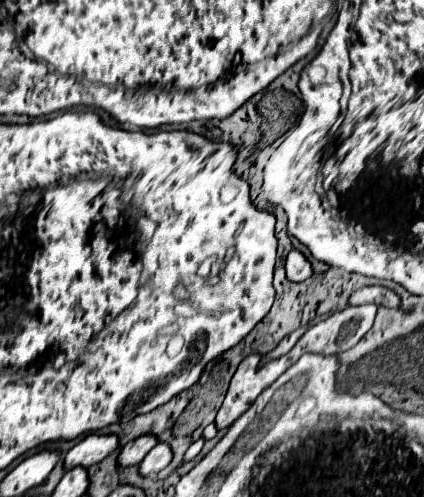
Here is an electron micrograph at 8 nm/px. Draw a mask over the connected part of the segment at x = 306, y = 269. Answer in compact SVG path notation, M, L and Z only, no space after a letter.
M292 250L286 258L286 276L292 282L304 282L312 276L312 266L310 262L304 258L302 252Z

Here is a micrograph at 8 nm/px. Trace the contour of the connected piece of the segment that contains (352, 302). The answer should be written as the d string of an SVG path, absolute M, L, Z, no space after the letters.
M364 286L360 290L354 290L348 298L348 306L358 306L358 304L376 304L376 306L388 306L388 308L398 308L400 298L382 286Z

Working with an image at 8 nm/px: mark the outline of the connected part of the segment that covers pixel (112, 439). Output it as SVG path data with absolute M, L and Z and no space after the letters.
M90 434L64 456L64 470L72 470L76 466L90 468L92 464L98 464L100 460L104 460L112 450L118 450L116 436Z

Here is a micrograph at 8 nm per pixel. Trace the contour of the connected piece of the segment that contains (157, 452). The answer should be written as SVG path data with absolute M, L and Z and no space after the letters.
M156 444L148 454L146 458L140 462L138 466L138 472L140 476L148 476L150 472L152 474L158 474L162 468L166 468L172 460L172 452L170 452L170 446L168 444Z

